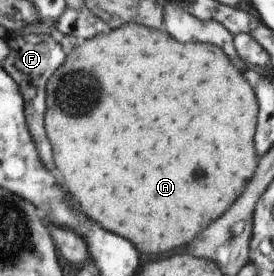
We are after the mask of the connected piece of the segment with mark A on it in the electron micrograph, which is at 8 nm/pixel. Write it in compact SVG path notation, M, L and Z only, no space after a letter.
M128 23L123 24L121 27L115 28L111 30L110 33L99 34L95 37L89 38L86 41L79 42L71 51L69 55L65 57L65 61L57 68L57 71L52 73L52 76L47 80L46 88L45 88L45 113L43 118L43 127L45 130L46 138L51 146L52 158L55 169L58 171L58 175L60 175L61 180L63 180L62 187L64 191L66 191L72 201L75 203L76 207L80 210L88 220L93 223L98 223L102 229L106 227L110 233L116 233L116 235L120 235L120 237L124 237L124 239L128 239L128 241L132 241L132 245L136 245L136 249L140 249L140 253L154 253L154 255L158 255L158 253L166 253L166 251L172 251L172 249L176 249L178 245L184 245L184 243L188 243L196 233L203 232L205 228L212 221L223 216L225 212L230 208L230 205L236 201L236 199L242 194L244 187L248 184L248 181L253 177L253 174L256 170L256 155L257 151L255 149L254 143L254 123L256 122L256 101L254 99L254 93L252 93L252 89L250 89L250 85L244 81L244 77L242 77L242 73L238 71L232 61L228 61L228 57L223 53L222 50L219 49L218 46L214 46L211 44L204 44L196 42L196 45L190 45L190 43L178 43L178 41L174 41L172 37L166 37L168 35L164 30L154 30L147 29L146 27L140 26L139 24Z

